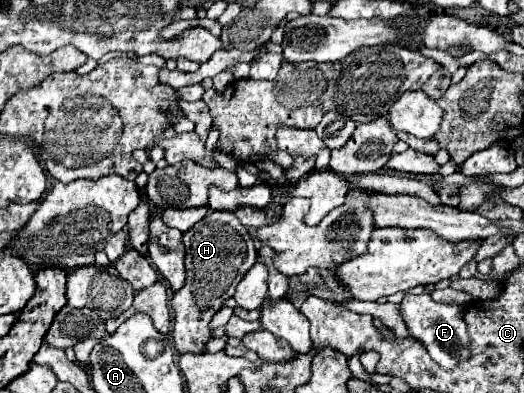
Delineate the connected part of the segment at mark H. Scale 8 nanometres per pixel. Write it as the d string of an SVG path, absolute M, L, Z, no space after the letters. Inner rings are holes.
M208 212L208 216L196 222L184 232L186 246L186 284L174 294L174 344L180 354L202 352L210 340L210 318L222 308L222 300L234 294L236 284L256 264L256 248L248 230L232 212Z

